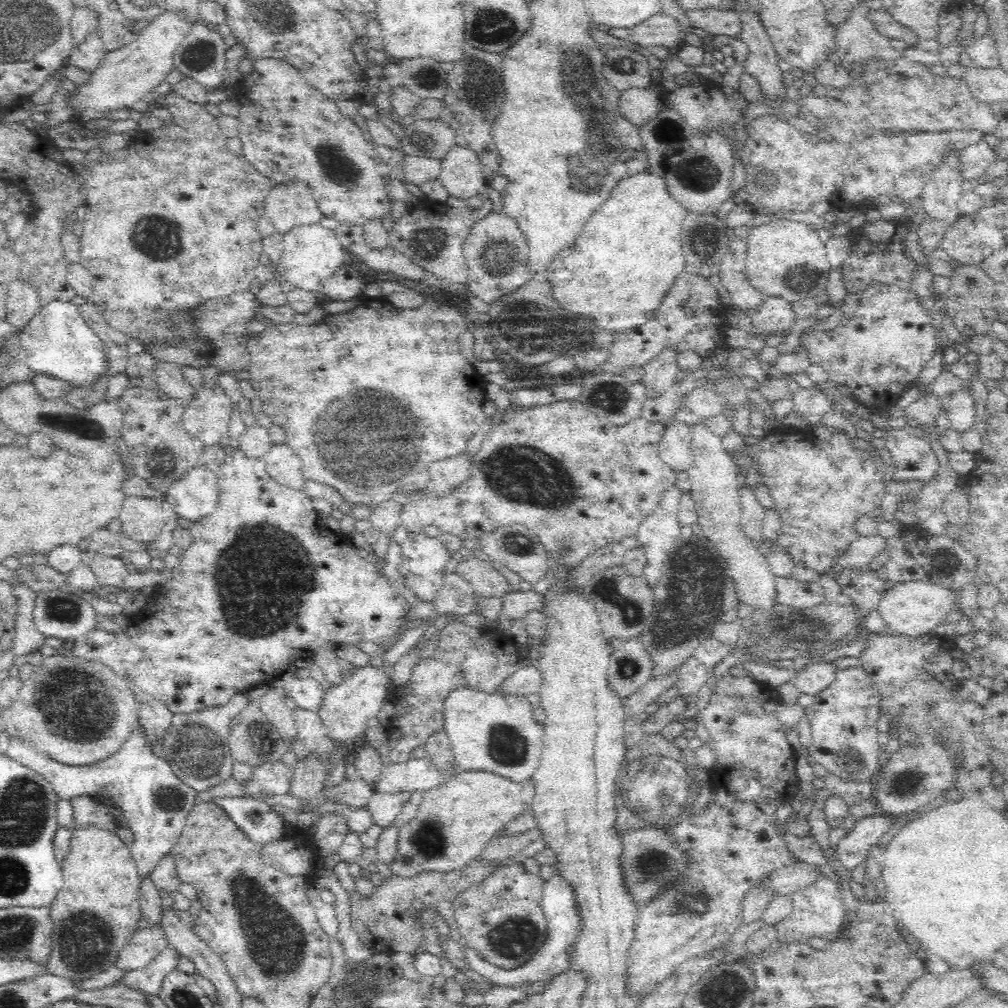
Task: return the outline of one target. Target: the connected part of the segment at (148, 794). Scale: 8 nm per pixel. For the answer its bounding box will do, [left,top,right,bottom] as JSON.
[5,720,197,881]

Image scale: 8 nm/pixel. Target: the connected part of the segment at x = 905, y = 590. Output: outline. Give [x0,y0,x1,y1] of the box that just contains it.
[877,580,957,638]

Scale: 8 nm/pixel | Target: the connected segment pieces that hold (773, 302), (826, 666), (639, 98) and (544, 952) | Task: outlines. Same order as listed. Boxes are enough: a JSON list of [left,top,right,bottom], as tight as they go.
[[747,296,795,332],[792,661,837,696],[619,84,664,126],[463,874,580,988]]

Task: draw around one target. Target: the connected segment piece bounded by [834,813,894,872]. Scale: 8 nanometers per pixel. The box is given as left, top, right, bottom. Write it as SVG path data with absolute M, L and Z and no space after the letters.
M882 814L860 819L853 830L844 835L835 848L834 856L842 861L843 866L852 872L858 864L865 864L869 850L878 845L878 840L893 831L894 820L886 819Z

